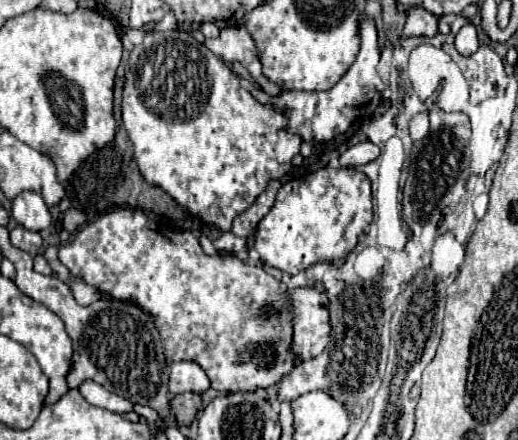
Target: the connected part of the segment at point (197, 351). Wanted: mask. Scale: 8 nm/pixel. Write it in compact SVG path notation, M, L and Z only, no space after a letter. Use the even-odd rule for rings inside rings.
M117 209L111 211L103 217L99 217L97 221L85 225L83 229L79 229L79 233L75 235L75 239L63 247L59 247L59 261L63 265L67 265L71 269L73 275L79 275L85 279L85 283L97 287L103 293L109 293L115 299L121 301L133 301L137 303L143 311L151 313L155 317L155 325L157 331L165 343L165 357L169 361L195 361L209 377L211 387L217 391L257 391L257 389L265 389L271 387L275 383L279 383L283 377L287 377L293 369L295 369L295 355L291 351L291 343L293 343L293 313L291 313L291 303L289 303L289 287L281 281L277 281L275 277L271 277L269 273L265 273L261 267L253 267L241 259L237 259L235 255L205 255L201 253L201 245L199 239L191 233L191 231L172 231L167 227L161 227L155 223L153 229L153 221L141 211L141 209ZM263 307L269 307L271 313L267 313L267 317L259 317Z

